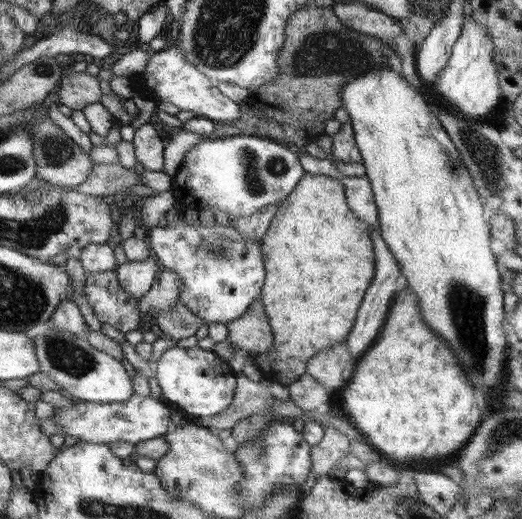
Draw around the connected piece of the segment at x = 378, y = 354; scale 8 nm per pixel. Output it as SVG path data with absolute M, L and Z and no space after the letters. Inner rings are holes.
M409 285L396 293L390 306L381 334L354 362L352 376L337 396L342 399L345 412L361 431L364 441L378 450L383 458L389 459L393 466L437 470L440 465L455 463L457 451L465 444L465 440L469 440L481 420L477 410L481 416L485 411L474 386L471 386L472 380L467 378L461 366L453 366L457 360L451 352L452 348L431 330L421 316L417 296Z

